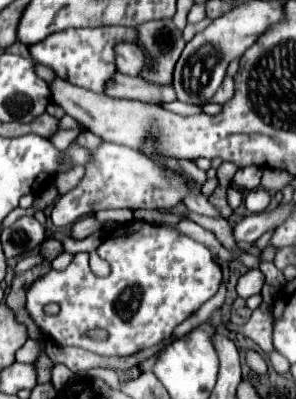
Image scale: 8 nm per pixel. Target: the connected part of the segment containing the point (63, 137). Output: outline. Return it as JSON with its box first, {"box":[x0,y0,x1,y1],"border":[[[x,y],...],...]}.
{"box":[50,130,80,150],"border":[[[58,130],[58,132],[50,138],[50,142],[52,142],[58,150],[66,150],[66,148],[70,146],[70,142],[72,142],[78,134],[80,134],[78,130]]]}

